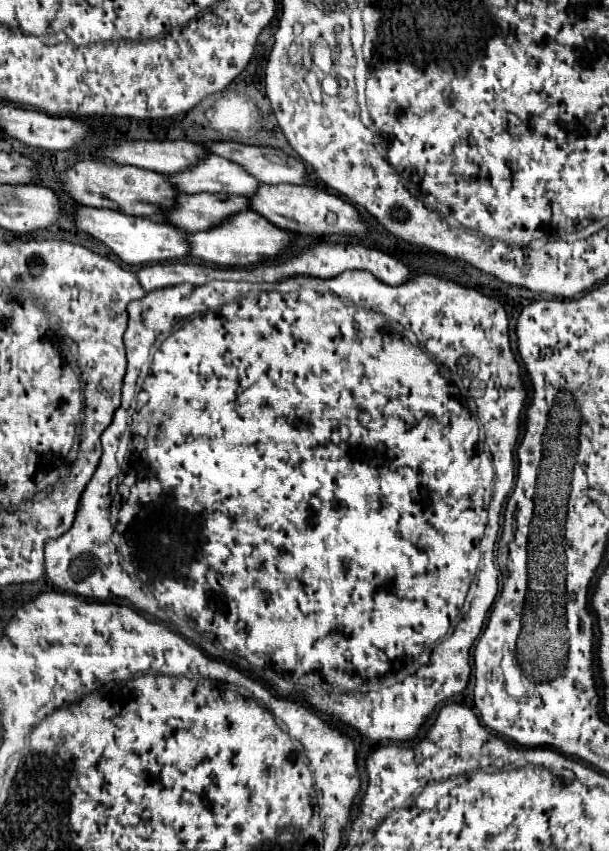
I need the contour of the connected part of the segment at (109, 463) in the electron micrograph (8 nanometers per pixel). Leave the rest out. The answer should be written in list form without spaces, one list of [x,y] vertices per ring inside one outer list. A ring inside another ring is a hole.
[[[345,271],[345,273],[341,273],[341,275],[337,275],[337,277],[331,277],[331,279],[313,279],[313,277],[309,277],[309,279],[303,279],[303,277],[289,277],[289,279],[285,279],[285,281],[281,281],[281,283],[265,283],[265,285],[261,285],[261,287],[255,287],[255,289],[253,289],[253,291],[246,291],[246,290],[244,290],[244,291],[245,291],[245,292],[243,292],[243,291],[242,291],[242,290],[241,290],[241,283],[242,283],[242,281],[240,281],[240,282],[235,282],[235,281],[210,281],[210,282],[209,282],[209,283],[207,283],[207,285],[201,285],[201,287],[195,287],[195,285],[191,285],[191,283],[181,283],[181,285],[173,285],[173,287],[163,287],[163,289],[157,289],[157,291],[151,291],[151,293],[147,293],[147,295],[145,295],[145,297],[143,297],[143,299],[139,299],[139,301],[131,301],[131,303],[129,303],[129,307],[127,307],[127,311],[129,311],[129,327],[127,327],[127,331],[125,331],[125,349],[127,349],[127,375],[125,375],[125,383],[123,383],[123,397],[121,397],[121,407],[119,407],[119,409],[117,409],[117,413],[115,413],[115,417],[113,417],[113,423],[111,423],[111,425],[109,425],[109,427],[107,427],[107,429],[105,429],[105,431],[103,431],[103,435],[101,435],[101,445],[103,445],[103,455],[101,455],[101,463],[99,463],[99,467],[97,467],[97,471],[95,471],[95,475],[93,475],[93,479],[91,479],[91,481],[89,481],[89,485],[87,485],[87,487],[85,487],[85,491],[83,491],[83,497],[81,497],[81,507],[79,507],[79,511],[77,511],[77,517],[75,517],[75,521],[73,521],[73,527],[71,527],[71,529],[69,529],[69,531],[67,531],[67,533],[65,533],[65,535],[61,535],[61,537],[59,537],[59,539],[53,539],[53,541],[49,541],[49,543],[47,543],[47,547],[45,547],[45,571],[47,571],[47,577],[49,577],[49,579],[51,579],[51,581],[53,581],[53,583],[55,583],[55,587],[59,587],[59,589],[61,589],[61,591],[69,591],[69,593],[75,593],[75,595],[81,595],[81,597],[87,597],[87,599],[93,599],[93,597],[95,597],[95,599],[97,599],[97,601],[109,601],[109,597],[117,597],[117,599],[125,599],[125,601],[127,601],[127,603],[131,603],[131,605],[133,605],[133,607],[135,607],[135,609],[139,609],[139,611],[143,611],[143,613],[149,613],[149,615],[153,615],[153,617],[157,617],[157,615],[161,615],[161,611],[157,611],[157,607],[145,607],[145,593],[147,593],[147,595],[149,595],[149,593],[151,593],[151,595],[153,595],[153,599],[155,599],[155,601],[157,601],[157,605],[159,605],[159,609],[165,609],[165,611],[167,611],[167,613],[173,613],[173,615],[175,615],[175,617],[177,617],[177,619],[179,619],[179,621],[181,621],[181,635],[183,635],[183,637],[185,637],[185,639],[189,639],[189,641],[191,641],[191,643],[193,643],[193,645],[197,645],[197,647],[199,647],[199,649],[203,649],[203,651],[205,651],[205,653],[207,653],[207,655],[209,655],[209,656],[211,656],[211,657],[213,657],[213,658],[217,658],[217,659],[223,659],[223,661],[227,661],[227,663],[231,663],[231,665],[235,665],[235,667],[239,667],[239,671],[245,671],[245,673],[249,673],[249,675],[253,675],[253,677],[255,677],[255,679],[261,679],[261,681],[265,681],[265,683],[267,683],[267,685],[269,685],[269,687],[271,687],[271,689],[273,689],[273,691],[275,691],[275,693],[277,693],[277,691],[281,691],[281,693],[285,693],[285,695],[287,695],[287,697],[297,697],[297,695],[303,695],[303,697],[305,697],[305,699],[307,699],[307,703],[309,703],[309,705],[311,705],[311,707],[315,707],[315,709],[317,709],[317,711],[321,711],[321,713],[327,713],[327,715],[329,715],[329,717],[331,717],[331,719],[333,719],[333,721],[337,721],[337,723],[343,723],[343,725],[347,725],[347,727],[353,727],[353,729],[355,729],[355,731],[357,731],[357,733],[361,733],[361,735],[363,735],[363,737],[369,737],[369,739],[371,739],[371,741],[383,741],[383,739],[387,739],[387,741],[411,741],[411,739],[415,739],[415,737],[417,737],[417,733],[419,733],[419,729],[421,729],[421,727],[423,727],[423,725],[425,725],[425,721],[427,721],[427,719],[429,719],[429,717],[431,717],[431,713],[433,713],[433,711],[435,711],[435,707],[437,707],[437,705],[439,705],[439,703],[441,703],[441,701],[443,701],[443,699],[447,699],[447,697],[451,697],[451,695],[457,695],[457,693],[461,693],[461,691],[463,691],[463,689],[465,689],[465,687],[467,687],[467,683],[469,683],[469,675],[471,675],[471,665],[469,665],[469,649],[471,649],[471,645],[473,645],[473,643],[475,643],[475,639],[477,639],[477,637],[479,637],[479,633],[481,633],[481,627],[483,627],[483,623],[485,623],[485,617],[487,617],[487,613],[489,613],[489,609],[491,609],[491,605],[493,605],[493,601],[495,601],[495,597],[497,597],[497,591],[499,591],[499,585],[497,585],[497,569],[495,569],[495,563],[493,563],[493,549],[495,549],[495,541],[497,541],[497,534],[498,534],[498,530],[499,530],[499,519],[500,519],[500,516],[499,516],[499,515],[500,515],[500,513],[501,513],[501,509],[502,509],[502,506],[503,506],[503,503],[504,503],[504,502],[505,502],[505,501],[506,501],[506,499],[507,499],[507,497],[508,497],[508,495],[509,495],[509,491],[511,491],[511,489],[513,489],[513,481],[515,481],[515,443],[517,443],[517,437],[519,437],[519,417],[521,417],[521,411],[523,411],[523,409],[525,409],[525,397],[527,397],[527,393],[525,393],[525,385],[523,385],[523,377],[521,377],[521,369],[519,369],[519,365],[517,365],[517,361],[515,361],[515,357],[513,357],[513,353],[511,353],[511,347],[509,347],[509,321],[507,321],[507,315],[505,315],[505,309],[503,309],[503,307],[501,307],[501,303],[499,303],[499,301],[495,301],[495,299],[491,299],[491,297],[485,297],[485,295],[483,295],[483,293],[479,293],[479,291],[477,291],[477,289],[467,289],[467,287],[461,287],[461,285],[457,285],[457,283],[451,283],[451,281],[447,281],[447,279],[439,279],[439,277],[433,277],[433,275],[415,275],[415,277],[411,277],[411,279],[409,279],[409,281],[405,281],[405,283],[403,283],[403,285],[399,285],[399,287],[391,287],[391,285],[385,285],[385,283],[381,283],[381,281],[379,281],[379,279],[377,279],[377,277],[373,277],[373,275],[371,275],[371,273],[365,273],[365,271]],[[161,333],[167,333],[167,335],[169,335],[169,333],[171,333],[171,335],[169,335],[169,337],[167,337],[167,339],[165,339],[165,341],[163,341],[163,343],[161,343],[161,347],[159,347],[159,349],[157,349],[157,351],[155,351],[155,353],[153,353],[153,355],[151,355],[151,347],[153,347],[153,343],[155,343],[155,339],[157,339],[157,335],[161,335]],[[465,348],[467,348],[467,357],[461,357],[461,349],[465,349]],[[459,359],[477,359],[477,361],[479,361],[479,365],[481,365],[481,367],[479,367],[479,371],[477,371],[477,379],[479,379],[479,381],[483,381],[483,385],[485,385],[485,391],[483,391],[483,395],[481,395],[481,397],[475,397],[475,403],[477,403],[477,409],[479,409],[479,421],[481,421],[481,423],[483,423],[483,427],[485,427],[485,435],[487,435],[487,445],[489,445],[489,453],[479,453],[479,451],[477,451],[477,447],[479,447],[479,429],[477,429],[477,421],[475,421],[475,417],[473,417],[473,415],[471,415],[471,411],[469,411],[469,407],[467,407],[467,405],[465,405],[465,401],[467,401],[467,399],[465,399],[465,397],[463,397],[463,383],[461,383],[461,401],[457,401],[457,369],[459,369]],[[125,429],[127,429],[127,447],[125,447],[125,455],[123,455],[123,459],[121,459],[121,461],[115,461],[115,453],[117,453],[117,445],[119,445],[119,439],[121,439],[121,435],[123,435],[123,433],[125,433]],[[111,479],[117,479],[117,481],[119,481],[119,483],[117,483],[117,489],[111,489],[111,495],[109,495],[109,483],[111,483]],[[111,499],[119,499],[119,511],[117,511],[117,515],[119,515],[119,521],[121,521],[121,527],[119,527],[119,529],[117,529],[117,531],[119,531],[119,533],[121,533],[121,541],[123,541],[123,547],[127,547],[127,551],[129,551],[129,555],[131,555],[131,558],[123,558],[123,557],[122,557],[122,560],[121,560],[121,561],[119,561],[119,559],[121,559],[121,557],[119,557],[119,553],[117,553],[117,550],[118,550],[118,547],[115,547],[115,546],[116,546],[116,545],[113,545],[113,543],[111,543],[111,533],[113,533],[113,531],[114,531],[114,528],[113,528],[113,525],[111,525],[111,521],[109,521],[109,505],[111,505]],[[439,641],[441,641],[441,643],[439,643],[439,645],[437,645],[437,647],[433,647],[433,651],[431,651],[431,652],[430,652],[430,657],[429,657],[429,663],[427,663],[427,665],[425,665],[425,667],[421,667],[421,669],[419,669],[419,671],[417,671],[417,675],[409,675],[409,677],[407,677],[407,679],[405,679],[405,681],[403,681],[403,683],[401,683],[401,684],[400,684],[400,683],[396,683],[396,684],[395,684],[395,685],[393,685],[393,686],[391,686],[391,687],[388,687],[388,688],[382,688],[382,689],[381,689],[381,690],[380,690],[380,691],[369,691],[369,695],[349,695],[349,693],[353,693],[353,691],[357,691],[357,689],[359,689],[359,687],[363,687],[363,685],[367,685],[367,683],[369,683],[369,685],[377,685],[377,683],[381,683],[381,681],[383,681],[383,679],[385,679],[385,677],[387,677],[387,675],[393,675],[393,673],[397,673],[397,671],[401,671],[401,669],[403,669],[403,667],[407,667],[407,665],[413,665],[413,663],[415,663],[415,661],[417,661],[417,659],[419,659],[419,655],[421,655],[421,653],[423,653],[423,651],[425,651],[425,649],[427,649],[427,647],[432,647],[432,646],[433,646],[433,645],[435,645],[435,644],[437,644],[437,643],[438,643],[438,642],[439,642]],[[305,691],[323,691],[323,693],[329,693],[329,691],[335,691],[335,693],[343,693],[343,695],[325,695],[325,697],[307,697],[307,695],[309,695],[309,693],[305,693]]]

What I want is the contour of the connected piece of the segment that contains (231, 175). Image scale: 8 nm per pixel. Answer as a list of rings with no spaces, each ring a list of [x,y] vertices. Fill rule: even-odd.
[[[209,155],[191,167],[191,171],[169,175],[167,181],[171,185],[181,187],[181,193],[227,193],[227,195],[253,195],[257,191],[259,181],[251,177],[243,167],[233,161],[221,159],[217,155]]]

